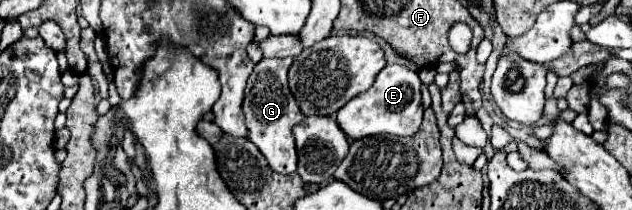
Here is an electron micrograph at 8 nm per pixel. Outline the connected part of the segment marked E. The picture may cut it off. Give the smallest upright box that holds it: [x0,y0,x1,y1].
[336,64,422,138]

